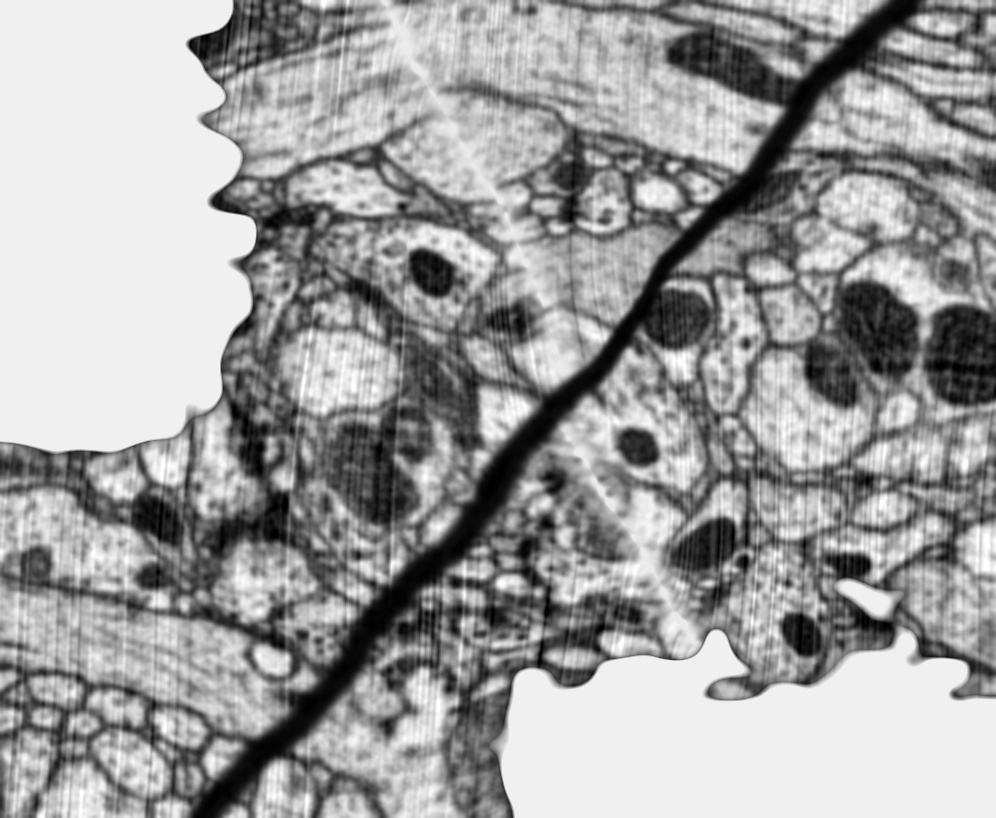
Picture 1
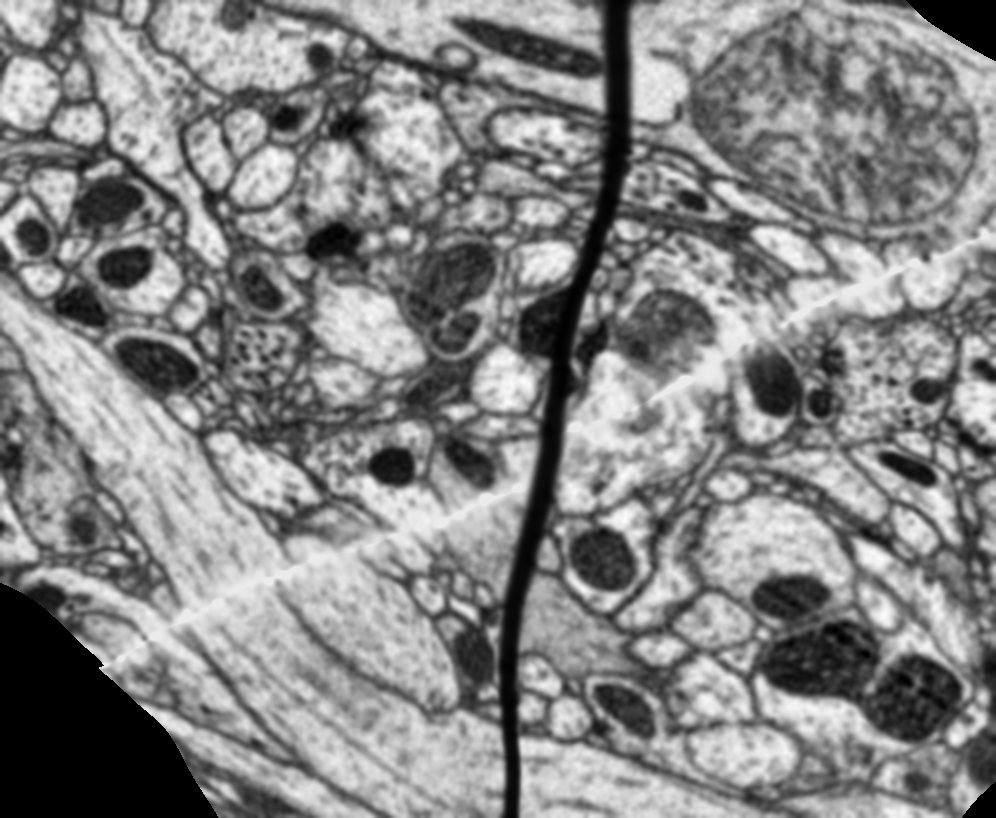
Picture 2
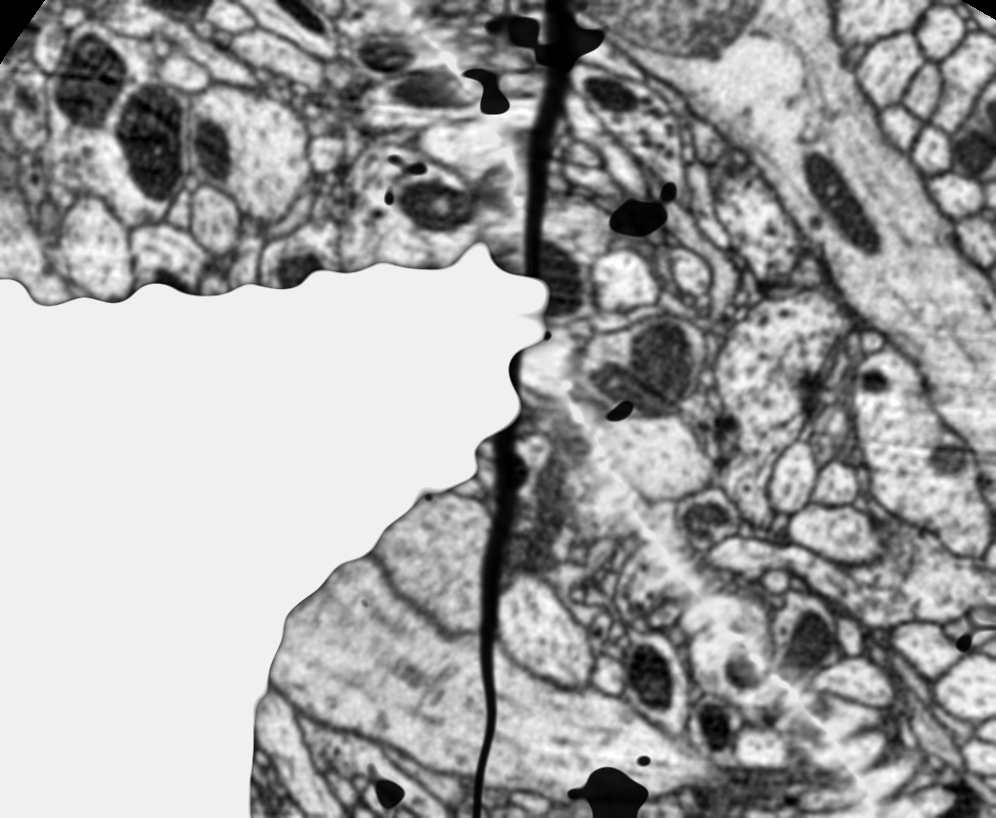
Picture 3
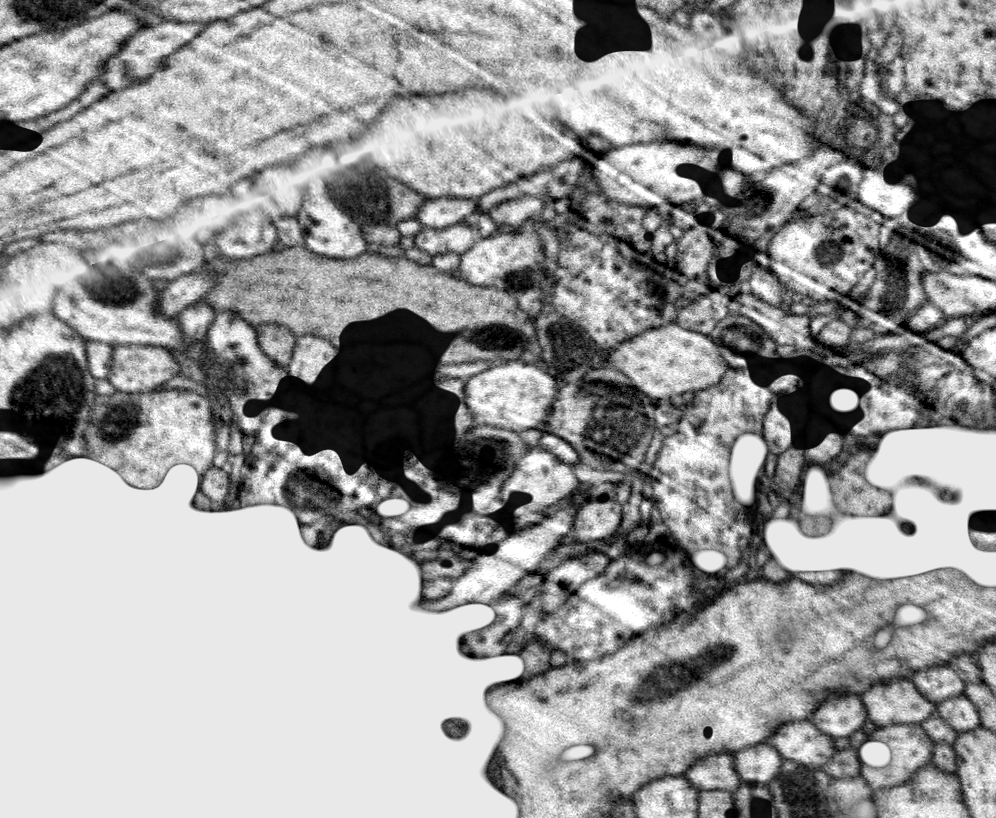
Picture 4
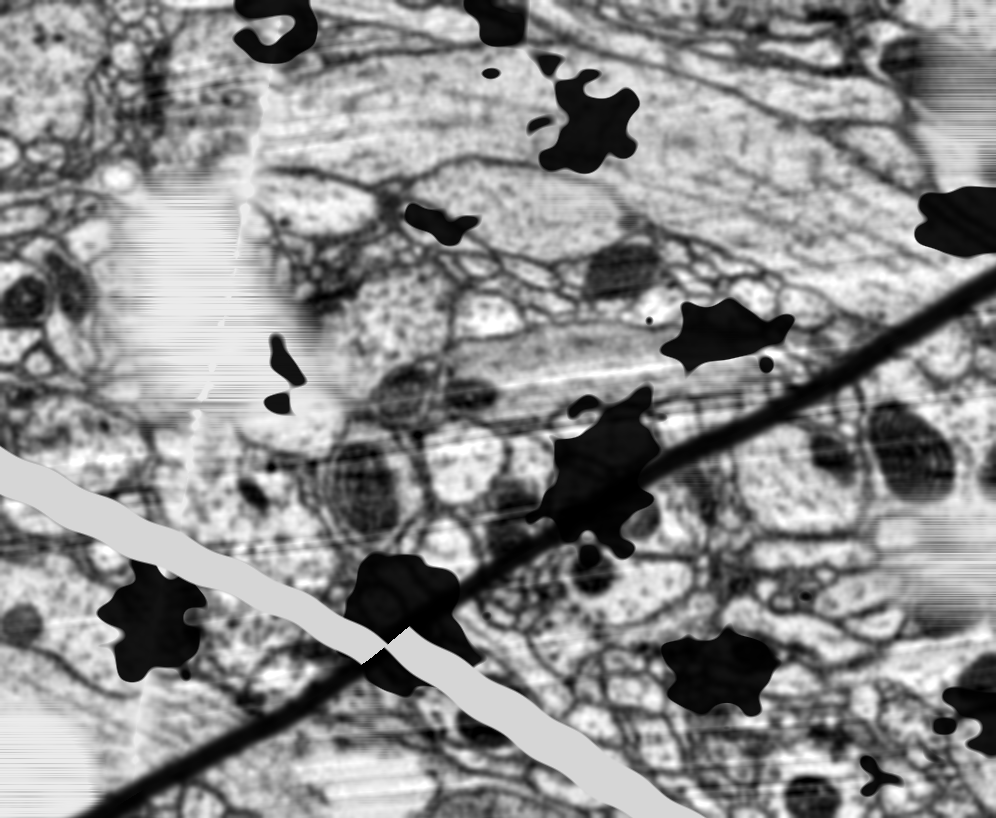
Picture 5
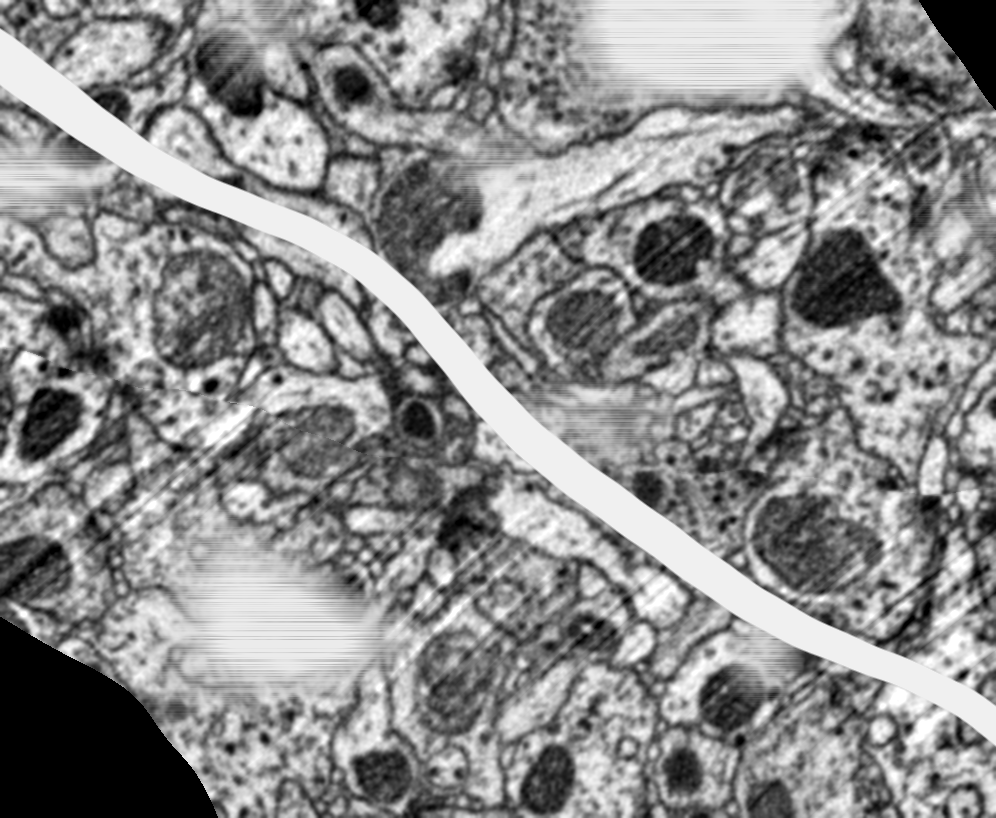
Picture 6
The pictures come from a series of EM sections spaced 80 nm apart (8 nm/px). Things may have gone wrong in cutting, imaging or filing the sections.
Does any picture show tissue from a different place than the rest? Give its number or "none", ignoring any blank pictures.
6

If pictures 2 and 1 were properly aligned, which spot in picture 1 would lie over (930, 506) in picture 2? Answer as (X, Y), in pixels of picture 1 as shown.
(877, 543)

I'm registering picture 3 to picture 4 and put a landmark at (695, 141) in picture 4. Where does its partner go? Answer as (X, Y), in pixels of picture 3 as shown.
(557, 698)

